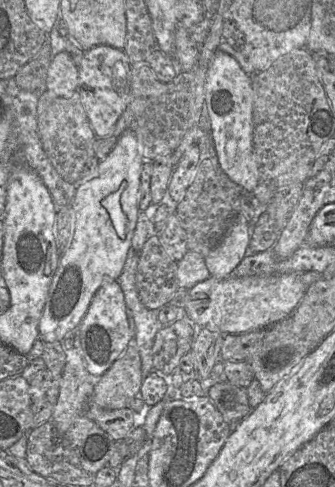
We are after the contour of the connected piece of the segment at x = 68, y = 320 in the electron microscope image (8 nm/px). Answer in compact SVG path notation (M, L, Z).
M125 132L90 176L82 177L81 173L71 204L75 213L74 232L69 246L60 255L39 321L39 339L44 343L61 341L67 332L79 326L97 290L105 281L117 280L120 276L131 249L131 241L140 212L140 175L144 161L146 160L139 152L136 136L132 132Z

